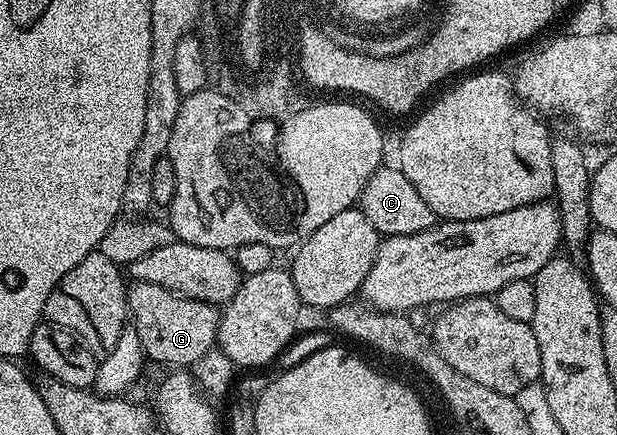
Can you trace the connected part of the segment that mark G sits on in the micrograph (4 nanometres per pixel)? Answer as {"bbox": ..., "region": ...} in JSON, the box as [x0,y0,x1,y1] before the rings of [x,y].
{"bbox":[127,282,221,368],"region":[[[133,282],[127,290],[127,314],[139,332],[146,359],[166,368],[191,368],[217,346],[221,310],[210,302],[200,302],[172,294],[167,288],[150,282]]]}

